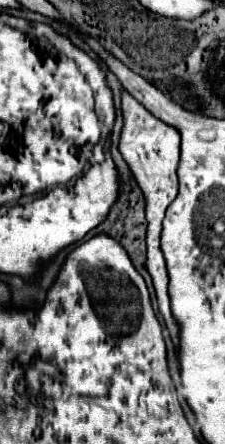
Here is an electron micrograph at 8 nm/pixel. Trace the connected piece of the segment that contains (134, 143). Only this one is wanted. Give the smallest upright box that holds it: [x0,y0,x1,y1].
[119,92,181,350]

